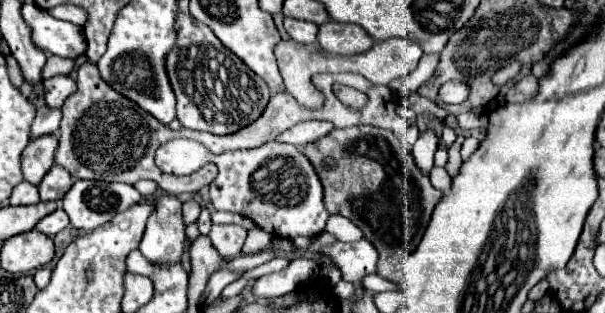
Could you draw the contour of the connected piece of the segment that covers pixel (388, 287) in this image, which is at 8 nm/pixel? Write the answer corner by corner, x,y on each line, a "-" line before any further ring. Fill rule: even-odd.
372,273
370,277
364,277
364,285
368,291
372,293
380,293
380,291
396,291
398,285
394,285
392,281
386,281
382,277
378,277
376,273

